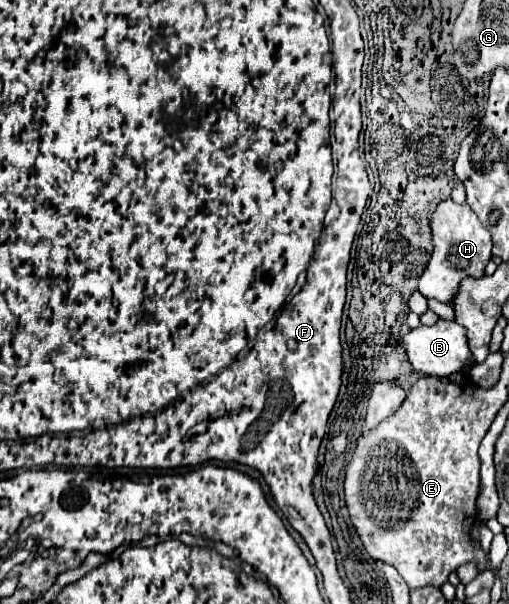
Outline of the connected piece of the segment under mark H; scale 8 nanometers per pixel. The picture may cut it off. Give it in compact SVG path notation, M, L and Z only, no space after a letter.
M451 198L437 204L435 212L429 220L431 236L433 236L433 254L425 272L419 278L417 290L425 298L437 298L441 302L451 304L451 296L455 296L455 288L459 288L459 280L471 276L481 278L487 262L491 260L491 234L479 222L477 214L467 204L455 204Z

